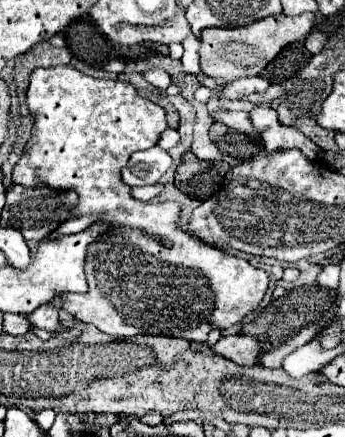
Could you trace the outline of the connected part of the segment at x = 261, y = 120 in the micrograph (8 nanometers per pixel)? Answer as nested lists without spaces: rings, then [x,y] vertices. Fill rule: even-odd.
[[[257,106],[249,112],[249,120],[253,128],[261,134],[267,154],[275,154],[277,150],[287,148],[299,149],[307,160],[319,161],[324,151],[296,128],[283,128],[277,120],[277,112],[269,106]]]

